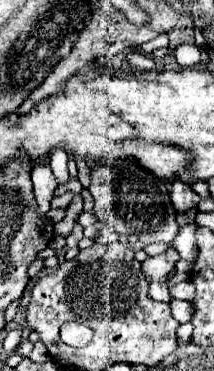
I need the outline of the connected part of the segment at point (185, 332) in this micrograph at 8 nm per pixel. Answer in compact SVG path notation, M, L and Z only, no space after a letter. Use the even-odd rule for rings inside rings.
M190 321L184 324L180 324L177 330L178 347L184 347L186 346L186 344L188 344L192 332L193 332L193 325Z

